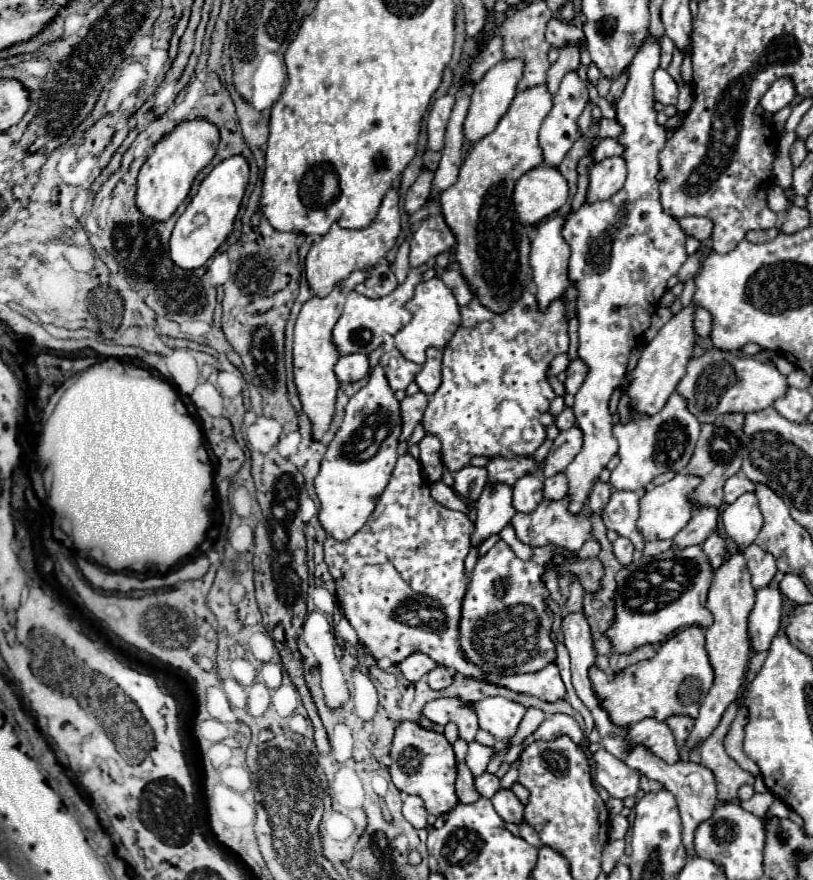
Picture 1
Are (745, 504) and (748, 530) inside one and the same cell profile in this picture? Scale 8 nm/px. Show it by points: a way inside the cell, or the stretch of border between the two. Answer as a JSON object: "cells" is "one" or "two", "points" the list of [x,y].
{"cells":"one","points":[[741,517]]}

